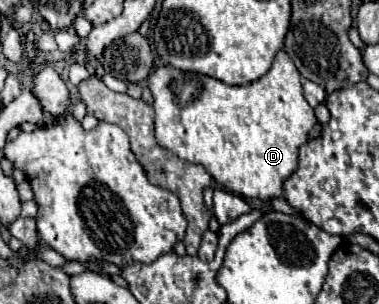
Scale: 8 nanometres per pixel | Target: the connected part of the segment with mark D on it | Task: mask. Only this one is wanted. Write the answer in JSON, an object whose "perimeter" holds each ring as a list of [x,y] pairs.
{"perimeter":[[[279,51],[275,55],[273,67],[269,69],[269,73],[265,77],[261,77],[261,79],[249,83],[249,85],[243,85],[243,87],[231,87],[231,85],[221,83],[219,79],[207,77],[207,75],[199,75],[199,73],[187,73],[187,71],[175,69],[175,67],[159,67],[159,69],[155,69],[149,75],[149,89],[151,89],[153,97],[155,97],[155,103],[153,103],[153,109],[155,109],[155,137],[157,137],[157,141],[159,141],[159,145],[163,149],[169,149],[171,153],[175,153],[183,161],[203,165],[207,169],[207,173],[217,181],[217,185],[221,185],[223,189],[227,189],[231,193],[237,193],[237,195],[243,195],[243,197],[249,197],[249,199],[263,199],[263,201],[269,201],[269,199],[275,199],[275,197],[283,197],[283,183],[297,169],[297,163],[299,163],[299,147],[307,143],[307,135],[317,123],[313,107],[303,97],[301,75],[299,75],[297,67],[293,65],[293,61],[287,57],[285,51]]]}

